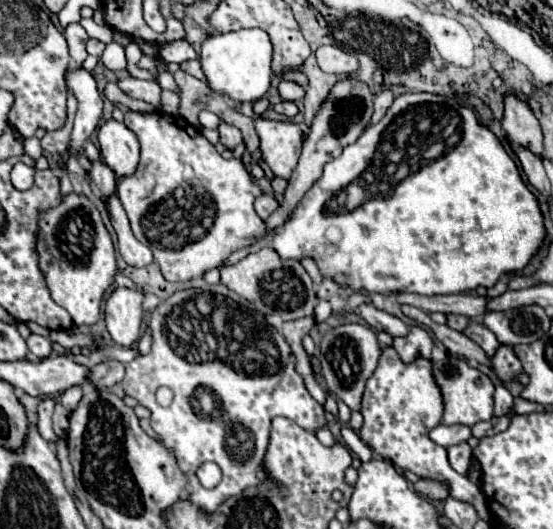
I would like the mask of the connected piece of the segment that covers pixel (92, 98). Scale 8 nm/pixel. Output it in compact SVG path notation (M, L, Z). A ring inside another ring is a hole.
M75 70L67 72L67 86L73 90L73 94L79 100L79 108L75 114L69 146L67 146L67 156L77 158L83 150L83 142L95 132L101 120L101 110L103 110L103 96L97 90L97 84L93 76L87 70Z

